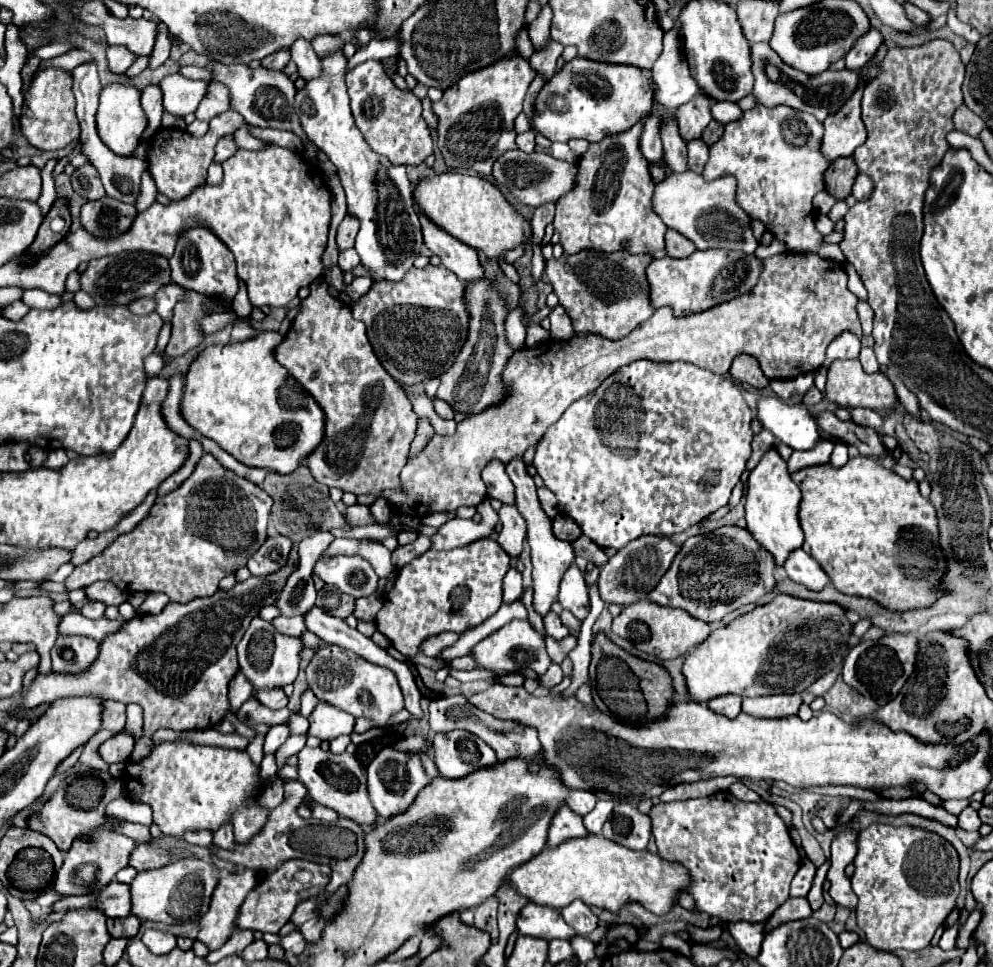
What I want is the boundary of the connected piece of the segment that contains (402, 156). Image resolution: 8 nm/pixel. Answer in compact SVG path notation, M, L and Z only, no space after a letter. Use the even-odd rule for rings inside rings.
M366 61L356 65L346 75L352 115L364 141L378 155L384 155L392 165L420 165L432 155L434 141L422 119L422 103L412 91L398 89L384 73L380 61Z

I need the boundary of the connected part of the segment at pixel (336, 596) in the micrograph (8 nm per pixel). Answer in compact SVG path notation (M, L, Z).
M324 587L320 593L318 593L318 599L316 599L316 605L332 615L332 617L340 617L340 619L346 619L348 615L352 615L354 611L354 597L348 597L348 595L342 595L340 591L334 591L334 587Z

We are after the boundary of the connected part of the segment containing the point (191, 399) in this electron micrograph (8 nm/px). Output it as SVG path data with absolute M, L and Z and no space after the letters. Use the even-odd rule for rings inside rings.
M258 333L252 339L226 345L210 345L196 355L186 373L186 385L180 403L184 421L202 435L216 441L224 451L250 467L262 467L286 475L306 459L322 441L322 413L304 387L274 359L274 349L282 341L280 333Z

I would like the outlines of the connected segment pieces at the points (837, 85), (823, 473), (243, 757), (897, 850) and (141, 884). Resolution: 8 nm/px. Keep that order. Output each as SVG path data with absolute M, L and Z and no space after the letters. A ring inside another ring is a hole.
M754 43L752 45L752 71L756 77L754 97L758 99L760 105L766 105L766 107L788 105L798 111L806 111L814 115L818 121L824 121L828 115L836 113L854 95L860 83L870 83L876 75L880 75L882 63L872 63L872 67L870 63L866 63L860 69L842 69L842 71L826 69L824 73L810 77L782 63L782 59L778 59L778 55L770 49L768 43Z
M856 457L856 459L850 459L844 467L840 469L834 469L830 463L826 465L816 465L816 467L806 467L798 473L792 475L792 481L800 487L802 491L802 503L800 503L800 525L802 525L802 531L804 531L804 545L802 549L812 555L820 565L822 569L828 573L832 585L840 591L840 593L846 593L846 595L856 595L856 597L868 597L868 599L874 599L876 603L880 603L884 609L888 611L910 611L910 609L924 609L924 607L930 607L934 605L934 601L938 597L944 595L944 589L942 589L942 577L946 573L946 557L944 557L944 551L938 543L938 517L936 517L936 509L934 505L924 499L918 491L918 483L916 481L906 481L902 477L898 477L894 471L882 467L876 459L872 457Z
M166 741L154 745L152 751L140 759L140 763L126 763L122 773L122 783L130 799L138 799L140 803L150 805L152 821L160 827L162 835L182 839L186 831L202 831L208 829L216 833L224 823L232 823L234 841L248 843L268 821L270 809L262 807L256 797L262 791L260 767L250 759L246 751L230 751L222 747L202 747L192 745L188 741Z
M870 825L860 831L858 855L854 859L854 875L850 879L854 893L858 895L856 921L864 931L866 941L876 949L898 951L910 949L920 951L930 945L938 925L956 907L958 885L958 853L940 835L914 829L914 827L890 827L890 825Z
M196 857L180 859L160 869L140 871L136 879L130 883L130 905L132 905L130 913L142 921L154 921L166 925L196 921L208 911L216 883L218 883L218 869L214 869L210 861L202 861Z

